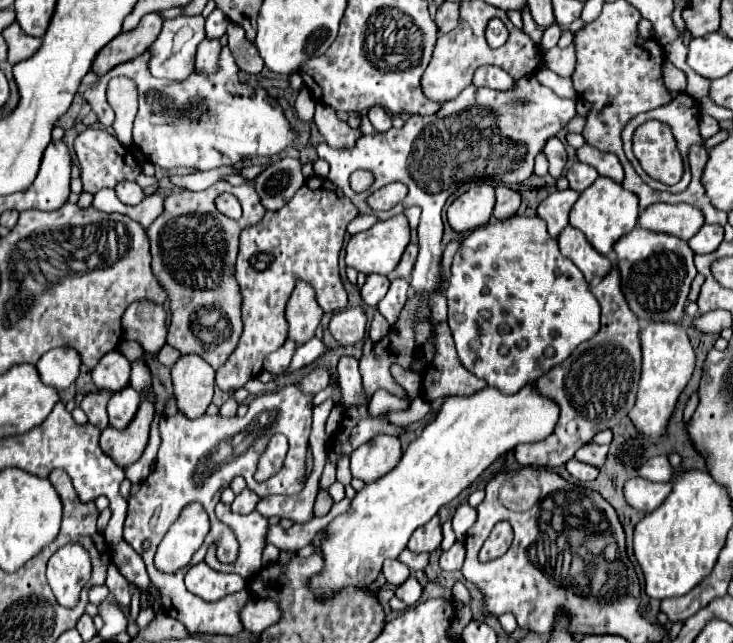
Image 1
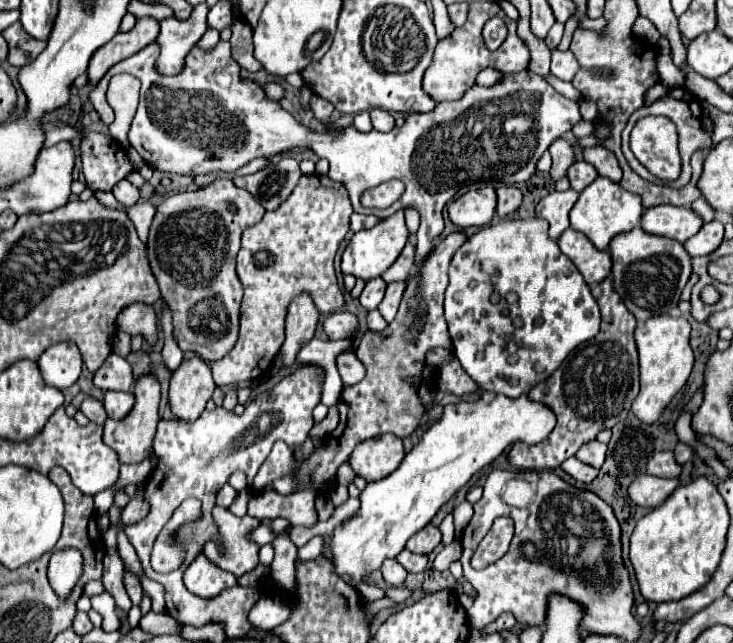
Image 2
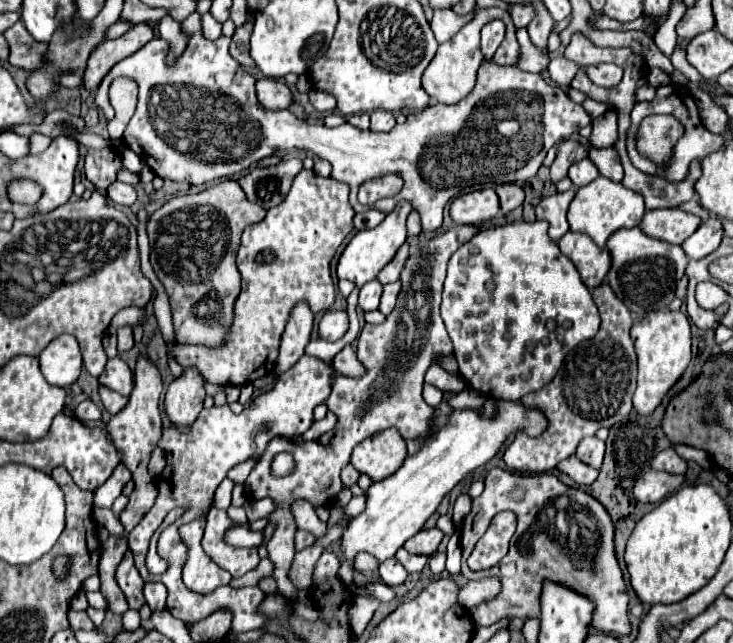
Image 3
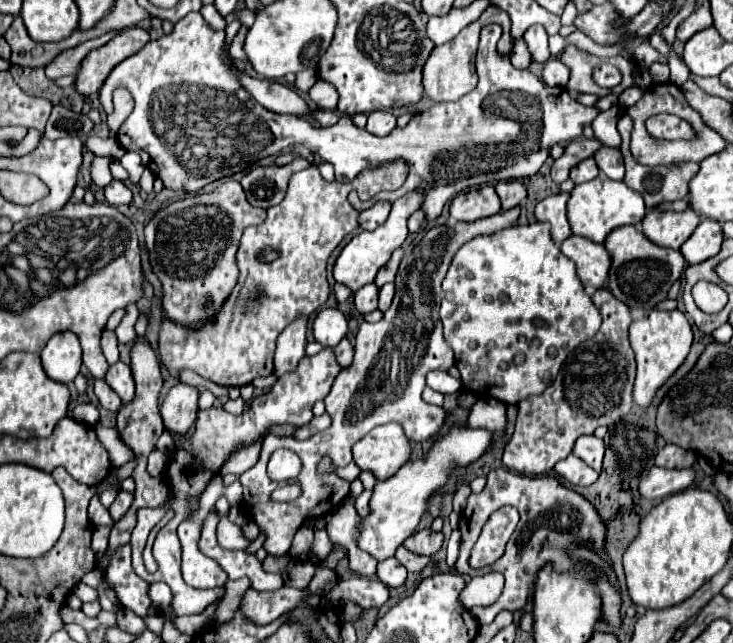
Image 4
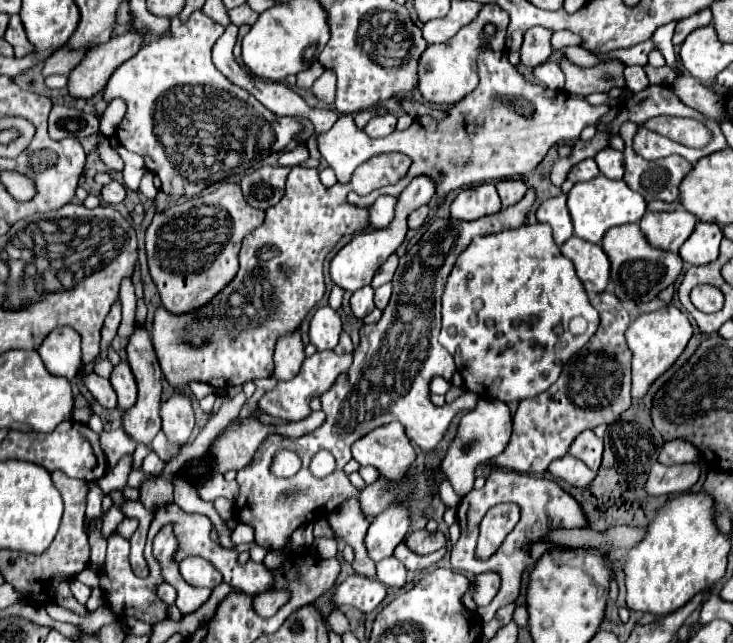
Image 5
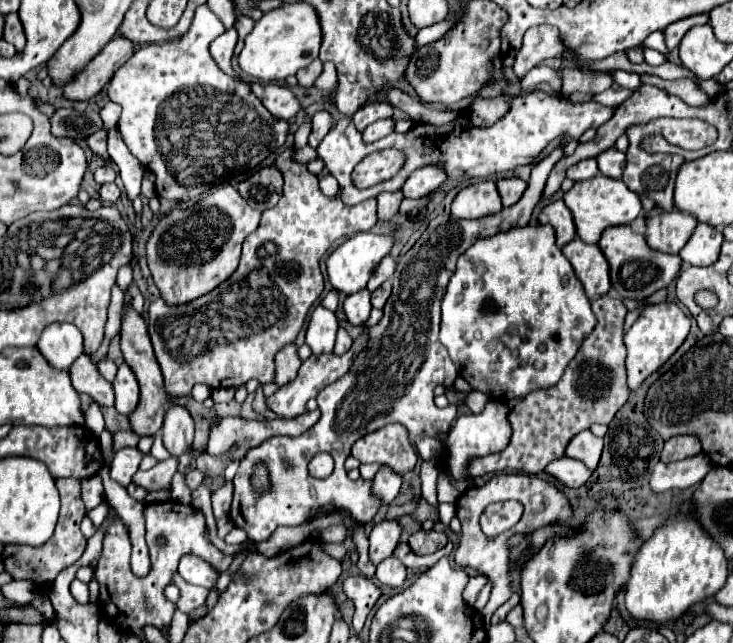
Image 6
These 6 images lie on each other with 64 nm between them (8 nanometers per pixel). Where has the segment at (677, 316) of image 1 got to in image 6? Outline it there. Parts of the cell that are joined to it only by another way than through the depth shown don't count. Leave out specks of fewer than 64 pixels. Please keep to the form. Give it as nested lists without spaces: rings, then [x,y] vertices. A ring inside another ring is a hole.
[[[630,226],[608,228],[602,234],[602,240],[598,242],[598,246],[602,248],[602,252],[610,264],[610,282],[612,282],[614,292],[620,298],[628,298],[628,300],[636,300],[636,302],[652,296],[660,288],[666,288],[678,276],[678,270],[682,264],[680,256],[650,250],[644,236],[636,234]]]

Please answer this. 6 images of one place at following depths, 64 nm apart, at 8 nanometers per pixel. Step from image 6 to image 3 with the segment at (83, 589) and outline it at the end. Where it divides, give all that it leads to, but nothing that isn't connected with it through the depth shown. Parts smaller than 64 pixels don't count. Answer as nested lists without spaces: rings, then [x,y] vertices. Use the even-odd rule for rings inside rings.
[[[86,592],[86,598],[90,602],[92,608],[98,608],[98,610],[108,610],[108,600],[102,596],[102,592]]]

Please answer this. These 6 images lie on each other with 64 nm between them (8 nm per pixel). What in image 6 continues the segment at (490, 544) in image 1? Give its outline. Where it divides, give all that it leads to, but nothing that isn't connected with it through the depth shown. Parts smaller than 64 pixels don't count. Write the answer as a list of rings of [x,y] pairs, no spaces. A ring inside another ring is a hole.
[[[506,500],[506,502],[496,502],[490,504],[480,518],[480,526],[484,536],[494,538],[506,530],[510,530],[522,516],[522,504],[516,500]]]

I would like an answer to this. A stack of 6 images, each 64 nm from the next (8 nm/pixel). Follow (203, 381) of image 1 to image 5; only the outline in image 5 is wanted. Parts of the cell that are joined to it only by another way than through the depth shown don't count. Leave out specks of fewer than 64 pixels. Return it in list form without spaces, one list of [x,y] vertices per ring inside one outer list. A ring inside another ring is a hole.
[[[184,392],[172,394],[162,404],[160,418],[162,418],[162,430],[166,432],[168,440],[176,440],[180,446],[184,446],[194,428],[194,410],[190,398]]]

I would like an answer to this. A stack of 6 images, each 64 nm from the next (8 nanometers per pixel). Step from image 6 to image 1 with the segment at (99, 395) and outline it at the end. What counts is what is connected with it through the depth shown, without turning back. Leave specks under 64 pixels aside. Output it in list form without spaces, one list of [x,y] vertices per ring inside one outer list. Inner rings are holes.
[[[126,388],[116,392],[108,402],[108,418],[110,426],[122,430],[130,424],[130,420],[136,416],[140,406],[140,394],[134,388]]]

